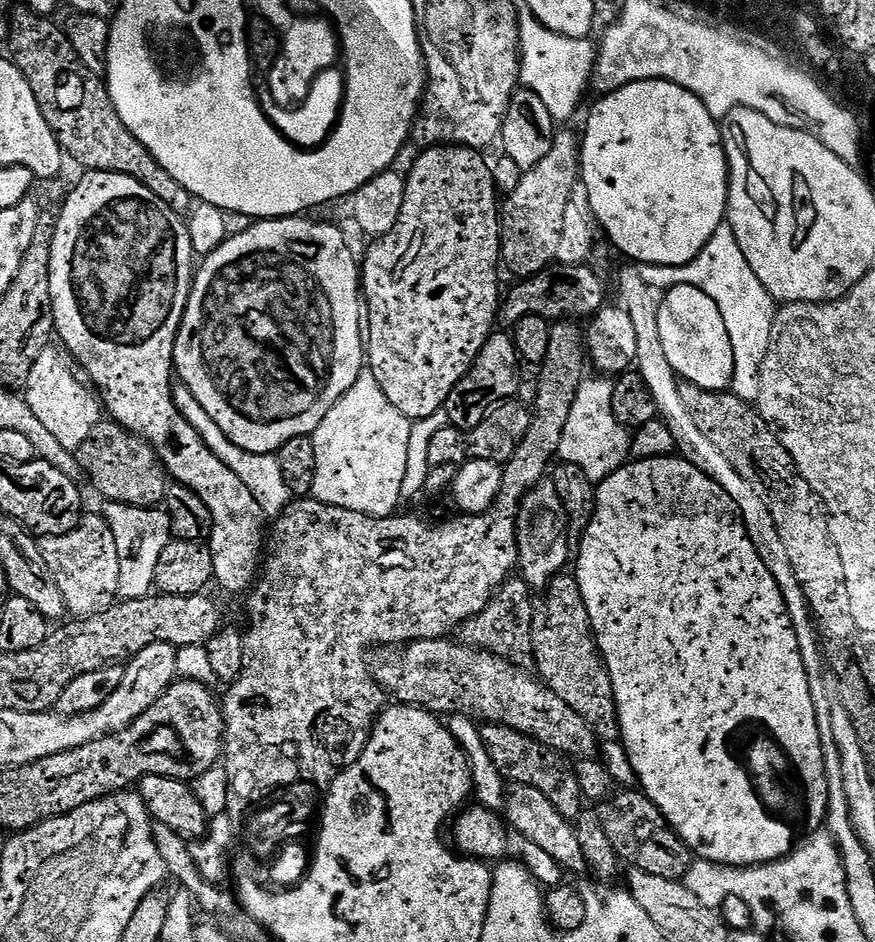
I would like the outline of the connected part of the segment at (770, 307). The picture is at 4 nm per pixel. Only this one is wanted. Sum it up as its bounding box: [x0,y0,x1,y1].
[639,222,778,402]

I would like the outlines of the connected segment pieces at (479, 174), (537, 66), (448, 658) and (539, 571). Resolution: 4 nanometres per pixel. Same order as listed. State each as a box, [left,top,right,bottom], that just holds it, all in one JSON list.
[[362,146,502,421],[517,13,597,122],[370,638,598,761],[516,478,574,590]]

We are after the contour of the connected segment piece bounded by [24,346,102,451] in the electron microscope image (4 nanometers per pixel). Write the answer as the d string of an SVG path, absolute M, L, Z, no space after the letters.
M48 347L34 362L24 387L24 397L30 410L41 419L46 430L63 447L76 451L90 436L94 426L102 420L102 404L93 391L91 393L78 382L66 364L67 359L62 354L61 357L55 348L57 347Z

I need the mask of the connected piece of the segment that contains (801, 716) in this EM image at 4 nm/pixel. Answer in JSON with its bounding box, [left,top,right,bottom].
[574,455,820,868]

